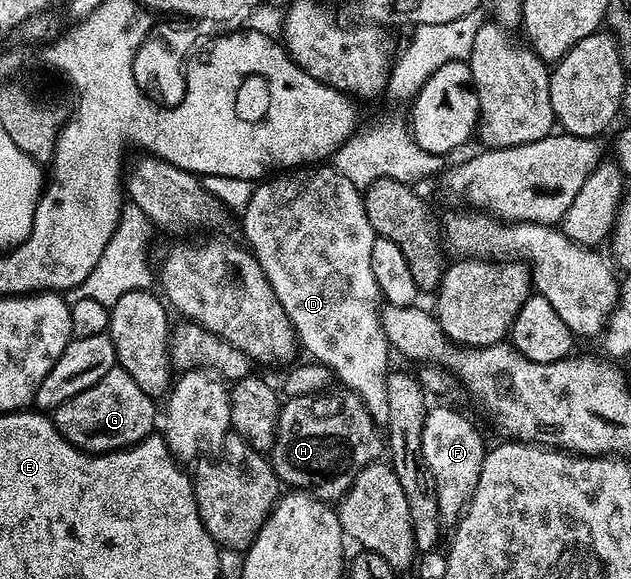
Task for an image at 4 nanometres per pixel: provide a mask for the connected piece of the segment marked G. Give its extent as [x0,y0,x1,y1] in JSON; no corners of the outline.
[54,368,158,453]

